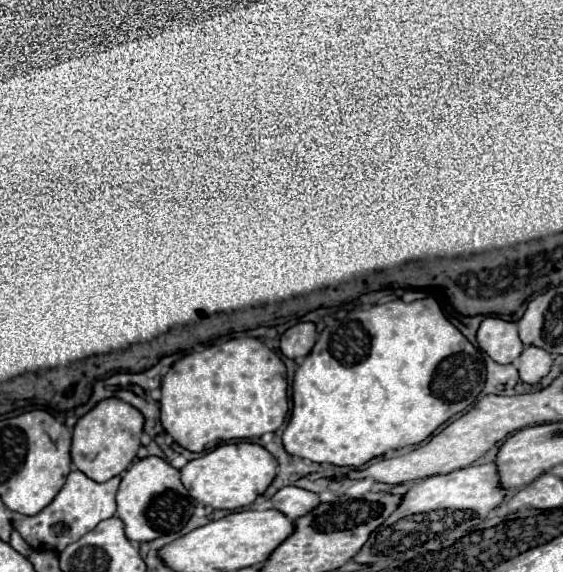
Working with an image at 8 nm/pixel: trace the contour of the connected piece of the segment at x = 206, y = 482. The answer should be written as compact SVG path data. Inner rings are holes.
M239 441L239 443L221 443L199 459L189 461L181 469L181 481L185 489L197 501L213 507L213 509L229 509L235 511L239 507L251 505L257 495L261 495L275 477L277 461L275 457L261 445Z

